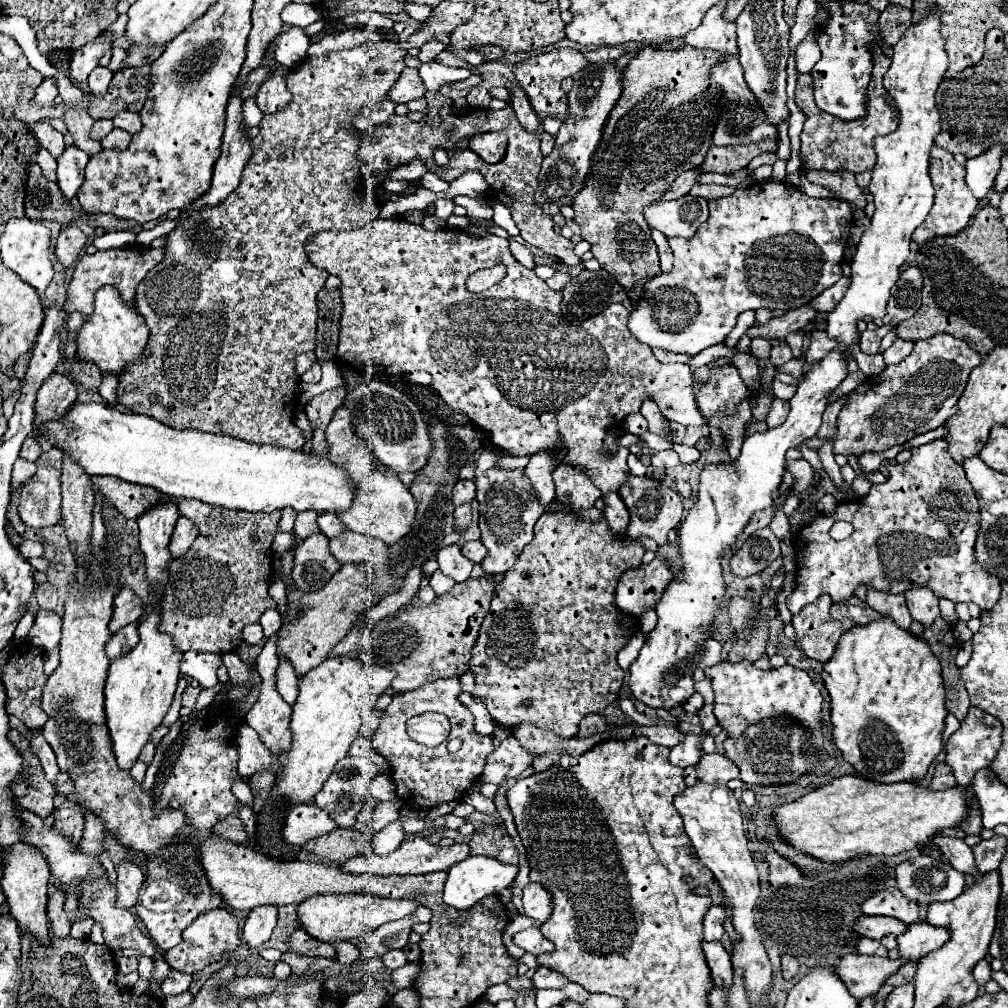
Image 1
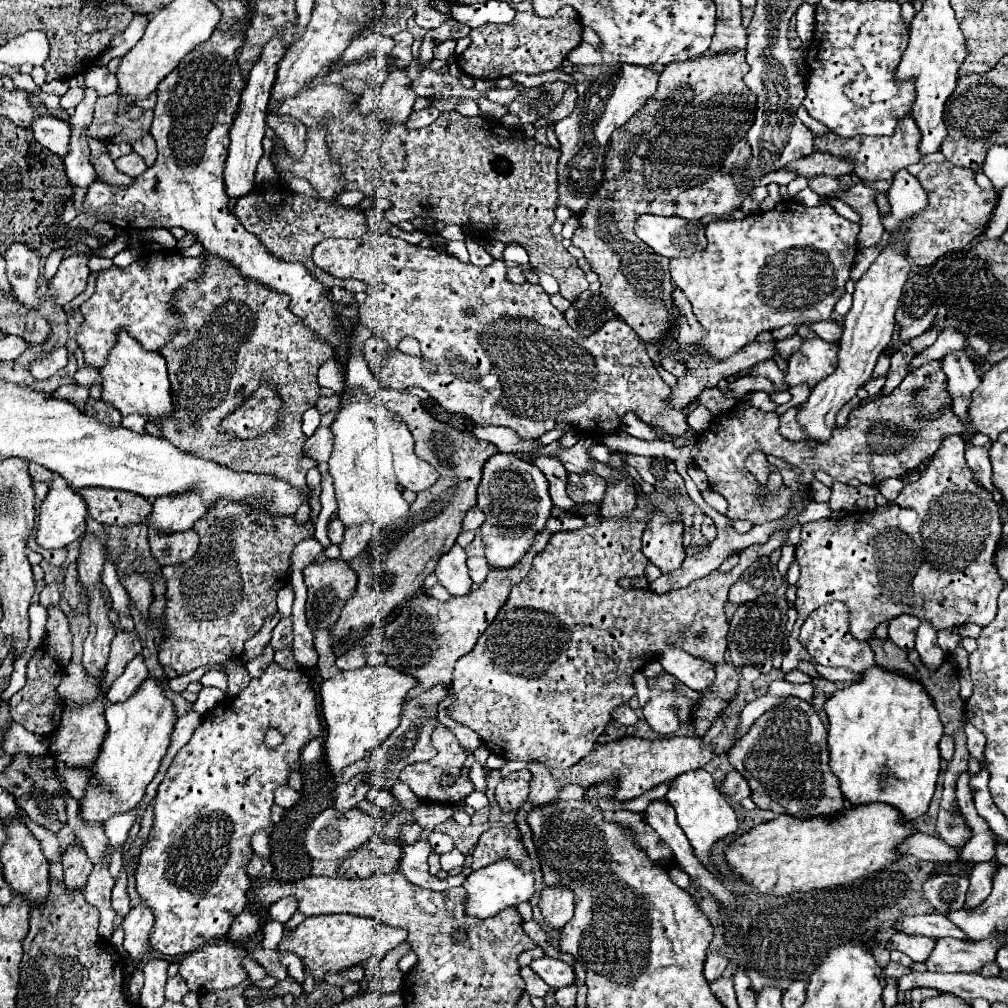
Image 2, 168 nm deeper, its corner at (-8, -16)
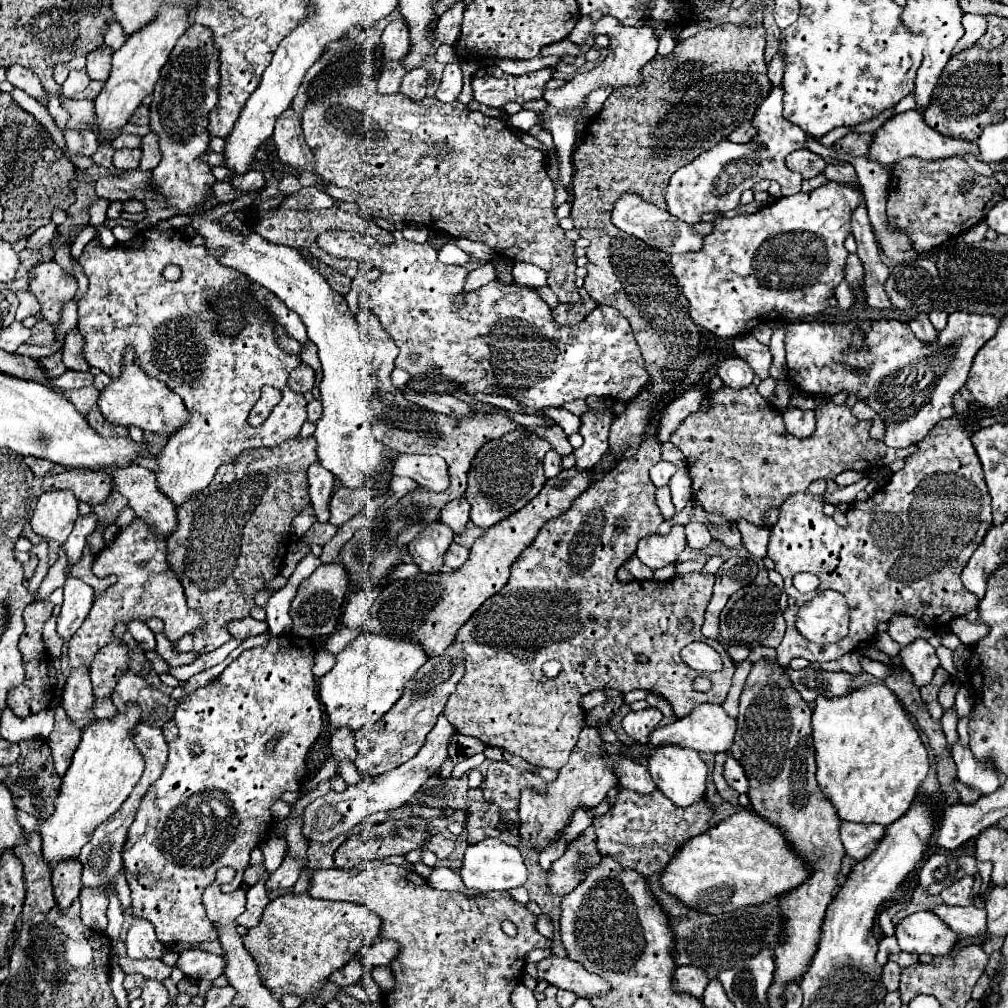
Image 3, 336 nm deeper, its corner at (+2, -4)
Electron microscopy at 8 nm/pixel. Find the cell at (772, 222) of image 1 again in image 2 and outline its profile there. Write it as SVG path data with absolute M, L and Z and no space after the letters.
M796 200L780 202L774 210L746 216L744 220L714 220L706 226L708 246L690 258L670 260L672 280L692 304L692 310L706 330L702 350L716 360L728 358L742 346L756 340L764 330L786 324L814 324L832 318L834 304L844 294L850 268L858 254L860 226L842 218L832 206L808 208Z

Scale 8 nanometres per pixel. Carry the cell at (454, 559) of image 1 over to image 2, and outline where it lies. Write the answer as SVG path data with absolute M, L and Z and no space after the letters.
M454 544L444 556L440 556L434 572L438 576L438 582L452 596L464 596L472 586L472 580L468 576L468 566L466 566L466 552L458 544Z

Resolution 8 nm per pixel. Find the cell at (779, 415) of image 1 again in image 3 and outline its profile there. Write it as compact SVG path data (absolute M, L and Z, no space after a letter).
M788 408L782 412L786 430L798 438L806 438L814 432L814 412L812 410L800 410L800 408Z

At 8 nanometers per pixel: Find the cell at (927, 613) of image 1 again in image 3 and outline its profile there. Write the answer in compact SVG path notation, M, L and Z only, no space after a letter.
M924 638L914 640L912 644L904 646L900 650L900 660L902 660L904 668L908 668L908 672L916 680L916 686L928 684L928 680L932 680L934 670L940 664L938 656L936 656L936 648L930 646L928 640L924 640Z

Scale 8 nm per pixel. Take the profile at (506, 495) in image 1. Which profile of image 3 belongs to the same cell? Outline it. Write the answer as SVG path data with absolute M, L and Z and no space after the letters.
M508 432L502 438L490 440L484 444L476 458L472 460L472 468L468 472L468 490L464 498L470 502L470 520L486 532L490 526L506 520L516 510L524 508L544 486L546 478L542 472L544 454L550 450L550 444L538 436L530 436L524 432Z

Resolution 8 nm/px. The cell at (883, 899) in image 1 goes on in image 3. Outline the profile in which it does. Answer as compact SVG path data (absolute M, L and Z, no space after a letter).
M940 904L932 908L934 912L948 928L952 928L960 936L980 936L986 932L986 912L982 906L948 906Z

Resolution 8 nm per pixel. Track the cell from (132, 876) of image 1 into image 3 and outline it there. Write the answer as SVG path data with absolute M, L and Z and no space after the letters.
M134 916L126 932L126 952L130 958L162 958L164 944L158 942L148 920Z

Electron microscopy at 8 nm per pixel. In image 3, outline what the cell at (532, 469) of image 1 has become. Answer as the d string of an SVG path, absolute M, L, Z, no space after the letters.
M548 452L546 456L544 456L544 476L546 478L554 478L554 476L558 476L560 474L560 456L556 454L556 452Z

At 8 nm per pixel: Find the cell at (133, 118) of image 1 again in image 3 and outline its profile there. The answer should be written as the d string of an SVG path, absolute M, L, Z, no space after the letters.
M154 132L142 136L142 144L140 144L140 170L152 170L158 162L160 162L160 150L158 150L158 136Z

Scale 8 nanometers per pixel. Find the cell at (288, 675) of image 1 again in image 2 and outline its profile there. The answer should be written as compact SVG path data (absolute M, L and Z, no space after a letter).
M290 648L276 650L274 660L276 660L280 666L284 666L284 668L296 668L296 666L298 666L298 664L296 664L296 660L294 660L294 654L292 654L292 650L290 650Z

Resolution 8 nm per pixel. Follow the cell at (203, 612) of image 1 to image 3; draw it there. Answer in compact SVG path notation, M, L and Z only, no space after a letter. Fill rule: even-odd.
M296 436L276 448L250 448L248 452L242 452L236 462L222 464L216 470L216 476L206 490L198 492L186 504L178 506L178 522L180 524L178 524L178 530L166 540L166 560L172 570L176 568L176 560L186 562L182 574L178 572L178 576L180 576L178 580L184 586L188 606L204 616L204 626L198 628L196 632L190 632L188 636L182 636L180 640L176 640L176 644L172 644L174 652L178 652L178 654L212 652L232 638L232 634L228 632L228 624L232 620L242 620L242 618L250 616L256 592L264 590L266 584L278 576L278 572L284 564L284 558L288 552L292 520L306 506L310 506L306 470L316 460L318 460L318 456L316 456L316 438L314 436L308 436L308 438ZM284 470L288 470L288 472L284 472ZM208 546L212 546L212 556L206 554ZM198 566L204 566L204 568L198 570Z

